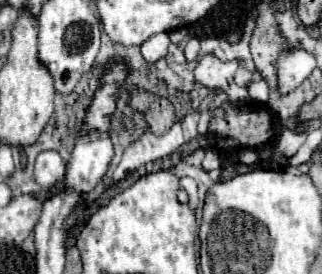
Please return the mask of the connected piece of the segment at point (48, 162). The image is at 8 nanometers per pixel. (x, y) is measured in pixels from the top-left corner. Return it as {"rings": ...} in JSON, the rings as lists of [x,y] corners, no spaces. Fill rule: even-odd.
{"rings":[[[42,151],[36,157],[34,181],[40,187],[50,187],[50,185],[64,179],[64,169],[66,169],[66,163],[58,151]]]}

